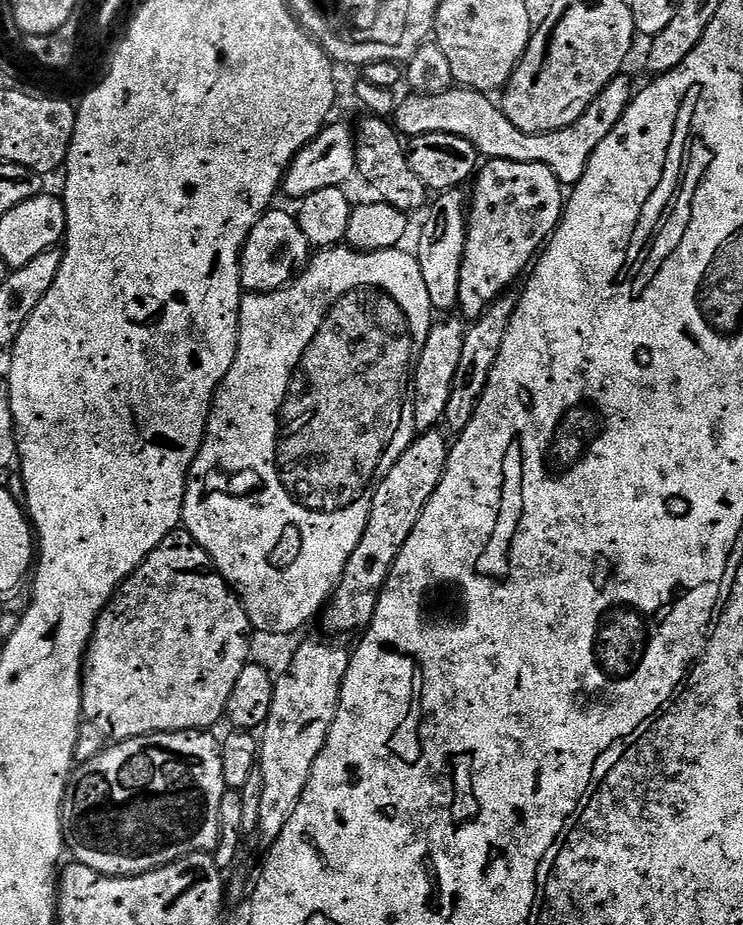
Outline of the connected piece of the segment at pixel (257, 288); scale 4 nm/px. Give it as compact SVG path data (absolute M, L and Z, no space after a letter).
M269 210L254 226L240 254L240 286L245 293L276 292L292 283L310 259L310 245L302 226L295 215L288 212Z

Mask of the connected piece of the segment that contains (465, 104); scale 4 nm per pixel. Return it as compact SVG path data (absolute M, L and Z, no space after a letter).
M627 75L616 76L592 100L590 107L574 122L565 128L553 132L530 134L518 130L514 122L504 112L499 103L496 104L491 95L474 92L463 86L453 86L437 96L421 96L408 94L399 101L394 117L397 132L408 138L422 134L454 134L458 138L466 138L478 151L481 157L488 160L509 160L510 162L534 162L544 164L553 172L564 186L575 186L586 174L586 166L590 162L590 154L598 150L598 142L618 126L622 114L632 103L634 87L626 78Z

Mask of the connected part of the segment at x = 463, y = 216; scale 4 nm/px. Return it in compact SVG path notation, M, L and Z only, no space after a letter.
M459 191L445 192L439 197L436 205L433 203L432 217L424 224L424 233L420 236L420 252L418 259L422 270L422 279L426 281L426 290L430 290L430 302L433 309L440 314L448 314L451 308L455 309L460 302L460 275L462 264L466 254L466 242L468 241L468 212L466 211L466 200L460 197Z

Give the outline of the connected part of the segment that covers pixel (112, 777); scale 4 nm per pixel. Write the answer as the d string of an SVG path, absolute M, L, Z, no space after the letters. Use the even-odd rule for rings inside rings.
M208 730L194 732L155 732L149 736L135 736L129 740L109 743L90 762L76 764L72 769L72 779L64 795L64 839L69 853L73 852L79 863L90 866L90 870L99 872L101 876L140 876L155 868L180 860L195 852L215 853L220 842L220 807L226 791L222 778L221 741L212 737Z

